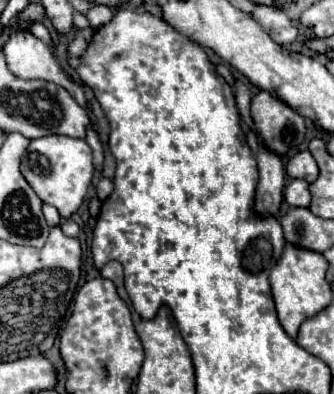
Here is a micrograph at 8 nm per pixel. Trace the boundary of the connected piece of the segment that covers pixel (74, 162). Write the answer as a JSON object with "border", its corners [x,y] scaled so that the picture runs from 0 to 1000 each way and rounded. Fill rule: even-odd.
{"border":[[[144,343],[96,353],[78,388],[66,393],[60,439],[132,515],[162,520],[180,536],[180,546],[204,556],[216,541],[234,536],[275,464],[275,378],[251,353],[222,353],[198,343]]]}

